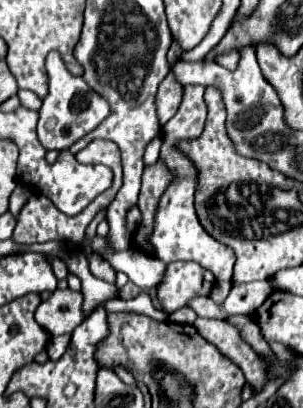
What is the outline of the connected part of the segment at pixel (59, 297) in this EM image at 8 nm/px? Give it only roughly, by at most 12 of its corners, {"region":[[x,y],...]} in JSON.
{"region":[[55,290],[35,320],[52,337],[71,334],[84,320],[83,296]]}

